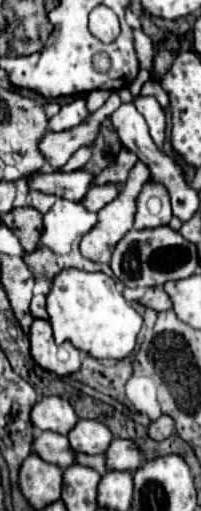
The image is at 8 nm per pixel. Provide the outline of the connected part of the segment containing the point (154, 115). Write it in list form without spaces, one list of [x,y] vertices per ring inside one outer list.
[[[149,96],[149,98],[135,98],[135,106],[139,110],[139,114],[145,118],[151,138],[155,140],[157,146],[163,146],[163,138],[165,138],[165,110],[163,106],[157,102],[157,98]]]

